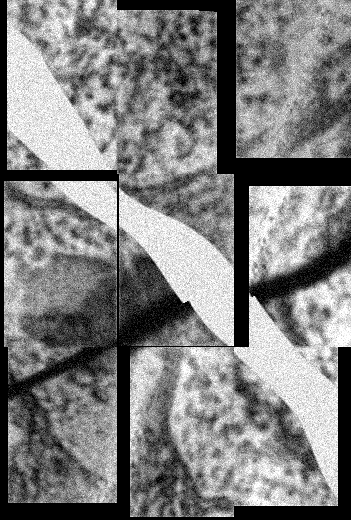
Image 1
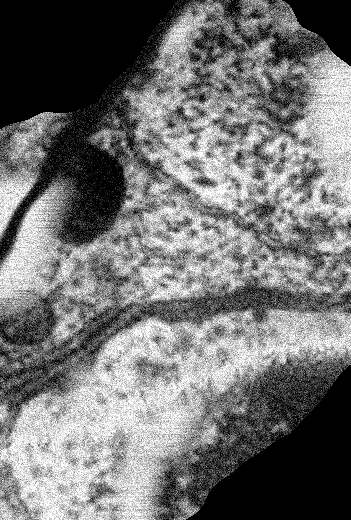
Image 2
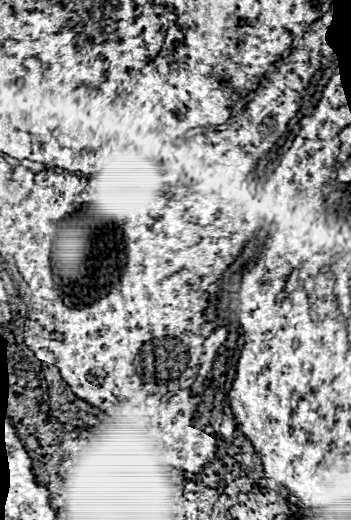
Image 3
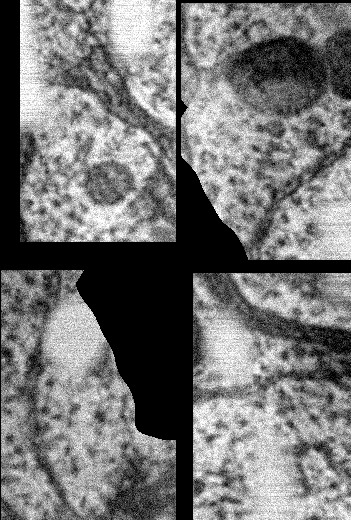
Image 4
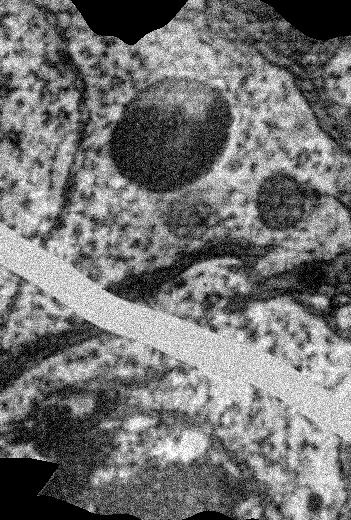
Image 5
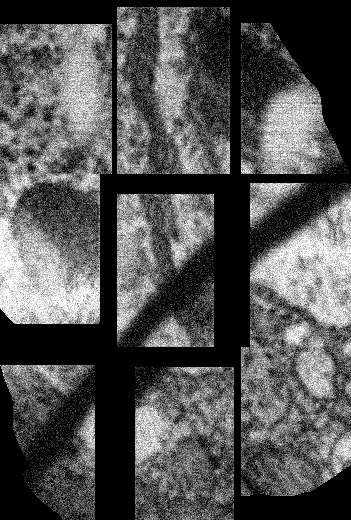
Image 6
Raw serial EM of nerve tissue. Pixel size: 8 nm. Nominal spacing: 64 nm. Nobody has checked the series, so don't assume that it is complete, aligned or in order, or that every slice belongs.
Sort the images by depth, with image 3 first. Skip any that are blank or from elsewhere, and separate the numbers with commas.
3, 2, 5, 6, 1, 4

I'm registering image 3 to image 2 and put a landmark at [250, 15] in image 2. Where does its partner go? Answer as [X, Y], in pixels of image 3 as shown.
[0, 10]

